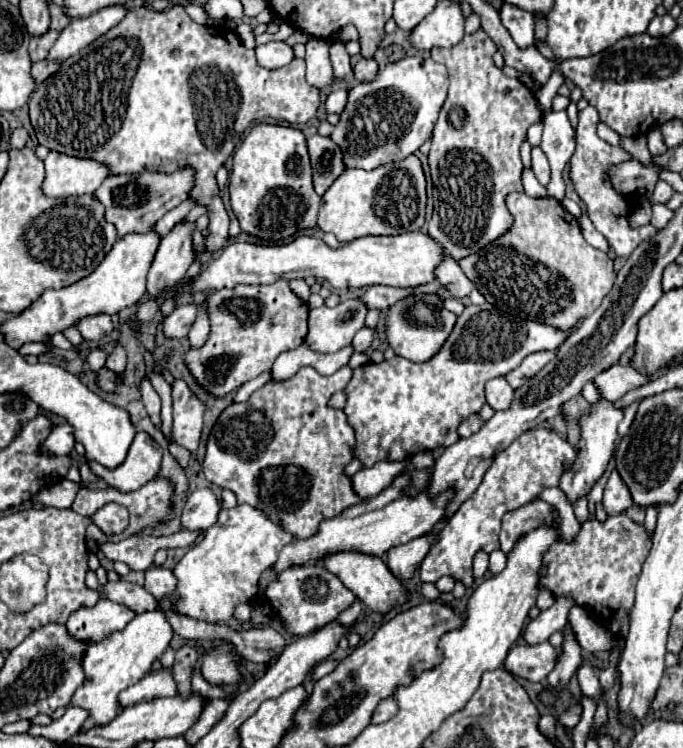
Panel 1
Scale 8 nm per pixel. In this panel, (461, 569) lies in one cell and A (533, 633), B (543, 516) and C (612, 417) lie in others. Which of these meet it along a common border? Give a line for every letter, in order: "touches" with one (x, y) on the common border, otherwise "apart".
A: apart
B: touches (504, 514)
C: touches (565, 465)

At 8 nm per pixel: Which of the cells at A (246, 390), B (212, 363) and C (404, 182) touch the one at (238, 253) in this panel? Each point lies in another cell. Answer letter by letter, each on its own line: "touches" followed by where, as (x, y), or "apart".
A: apart
B: touches (246, 284)
C: touches (380, 235)

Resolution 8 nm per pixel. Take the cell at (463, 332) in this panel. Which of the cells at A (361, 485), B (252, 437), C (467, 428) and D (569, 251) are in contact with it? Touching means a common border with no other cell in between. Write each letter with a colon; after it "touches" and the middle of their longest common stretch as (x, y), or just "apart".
A: touches (386, 461)
B: touches (352, 429)
C: touches (461, 421)
D: touches (526, 318)

